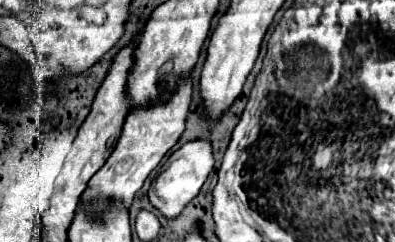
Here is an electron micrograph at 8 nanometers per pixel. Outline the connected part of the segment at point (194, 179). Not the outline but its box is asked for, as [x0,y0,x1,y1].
[149,140,215,220]

